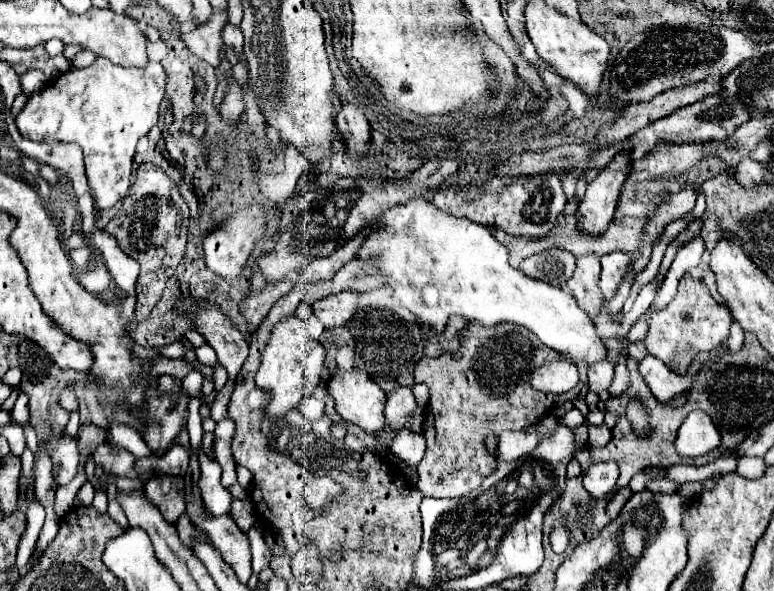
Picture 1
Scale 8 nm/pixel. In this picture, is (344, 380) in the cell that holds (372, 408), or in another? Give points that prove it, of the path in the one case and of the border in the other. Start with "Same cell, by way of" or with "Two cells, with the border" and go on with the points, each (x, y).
Same cell, by way of (356, 396)

